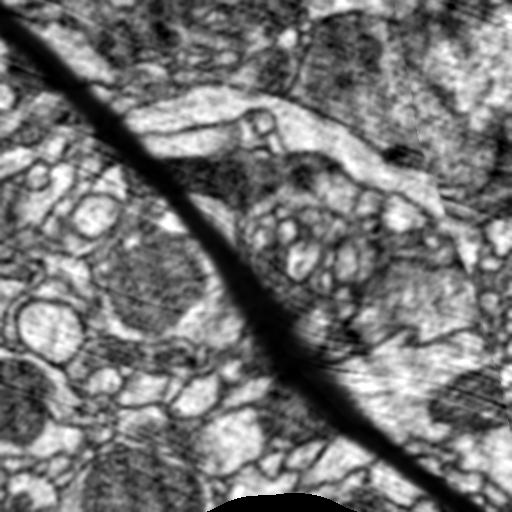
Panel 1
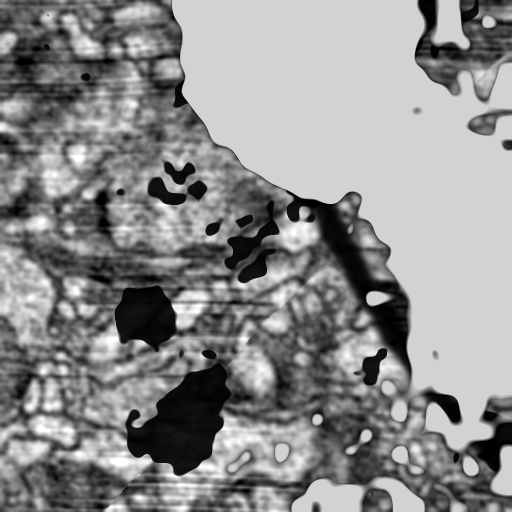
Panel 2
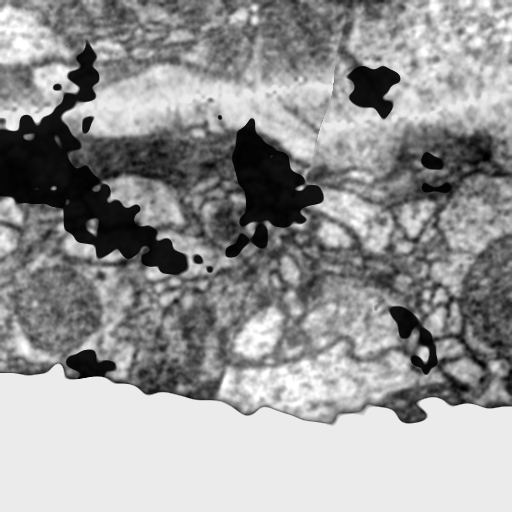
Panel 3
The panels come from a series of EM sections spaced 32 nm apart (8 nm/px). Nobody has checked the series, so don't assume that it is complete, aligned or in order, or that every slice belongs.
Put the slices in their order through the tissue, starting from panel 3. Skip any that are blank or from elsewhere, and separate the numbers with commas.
3, 1, 2

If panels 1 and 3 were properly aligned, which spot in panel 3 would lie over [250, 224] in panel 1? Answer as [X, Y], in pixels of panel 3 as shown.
[196, 198]

